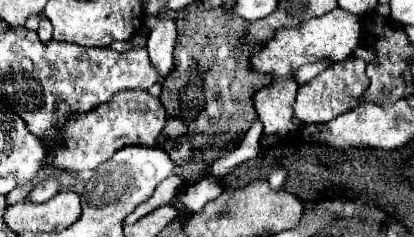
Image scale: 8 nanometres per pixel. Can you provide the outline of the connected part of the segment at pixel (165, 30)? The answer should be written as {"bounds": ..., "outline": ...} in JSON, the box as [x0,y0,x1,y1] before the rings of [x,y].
{"bounds":[146,17,176,83],"outline":[[[148,17],[146,25],[148,29],[152,29],[146,41],[146,49],[150,53],[152,67],[158,71],[160,83],[162,83],[168,77],[168,73],[174,69],[172,49],[176,41],[176,25],[172,19],[160,21],[158,17]]]}

